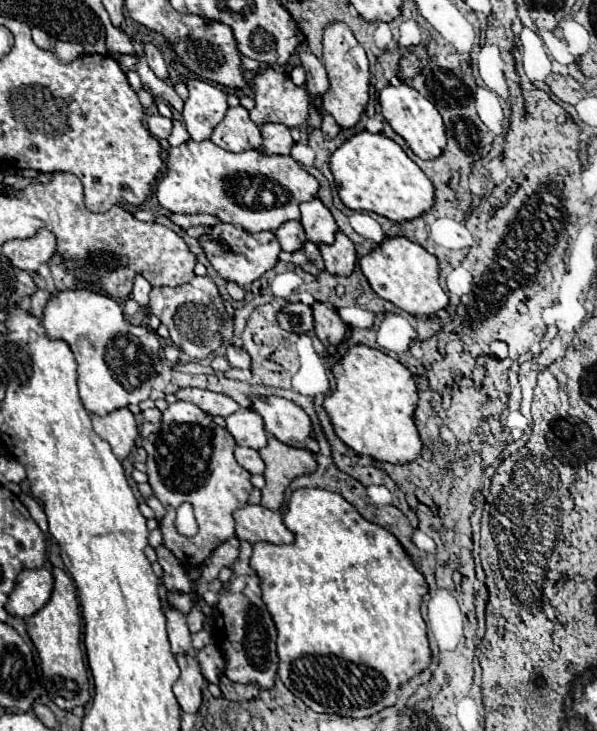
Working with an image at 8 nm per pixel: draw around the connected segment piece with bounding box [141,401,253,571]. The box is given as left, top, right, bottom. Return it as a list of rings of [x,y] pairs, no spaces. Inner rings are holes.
[[[175,401],[163,411],[159,425],[149,427],[145,435],[145,423],[141,427],[143,447],[147,451],[147,477],[153,487],[153,495],[167,509],[165,517],[159,521],[165,547],[181,561],[181,565],[191,571],[205,563],[205,559],[225,541],[235,537],[233,511],[247,505],[253,485],[249,483],[249,473],[235,463],[233,449],[235,441],[227,431],[213,423],[211,415],[203,413],[193,403]],[[191,503],[199,533],[185,537],[175,527],[175,511],[179,505]]]

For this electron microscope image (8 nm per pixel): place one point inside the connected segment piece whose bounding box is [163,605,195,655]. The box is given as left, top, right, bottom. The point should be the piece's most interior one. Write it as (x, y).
(179, 635)

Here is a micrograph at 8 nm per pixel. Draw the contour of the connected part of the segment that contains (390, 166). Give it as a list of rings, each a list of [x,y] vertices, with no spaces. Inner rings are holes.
[[[361,131],[345,139],[329,159],[339,199],[345,207],[373,211],[391,221],[409,221],[423,215],[433,205],[433,185],[425,173],[405,155],[405,151],[381,133]]]

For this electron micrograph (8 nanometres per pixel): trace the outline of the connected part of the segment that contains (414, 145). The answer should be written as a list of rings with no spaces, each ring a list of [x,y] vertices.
[[[399,85],[399,87],[385,87],[379,93],[379,103],[381,103],[381,113],[385,117],[385,121],[391,125],[391,129],[405,139],[407,147],[421,159],[435,159],[441,155],[441,151],[445,149],[445,127],[443,127],[443,119],[441,115],[435,111],[433,103],[427,101],[425,97],[421,97],[415,89],[407,87],[407,85]]]

